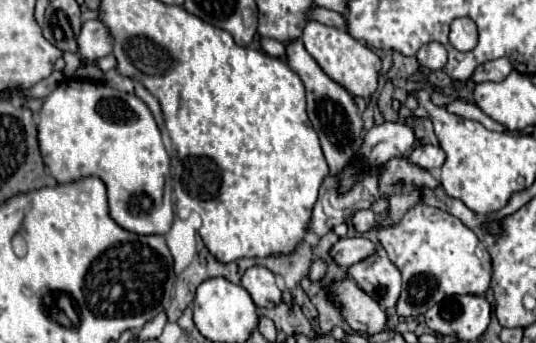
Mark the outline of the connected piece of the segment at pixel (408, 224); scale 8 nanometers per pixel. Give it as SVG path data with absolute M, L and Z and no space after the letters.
M415 205L401 223L379 229L377 239L403 275L403 291L397 303L397 313L403 317L419 317L451 295L485 295L489 289L493 267L485 243L457 217L437 207Z

